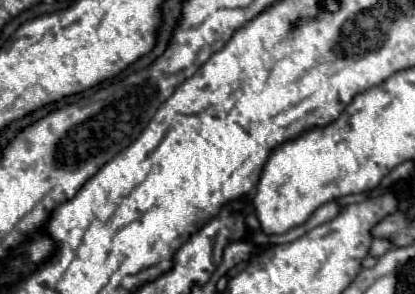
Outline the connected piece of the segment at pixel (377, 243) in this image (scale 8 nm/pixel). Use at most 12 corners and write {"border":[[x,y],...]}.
{"border":[[376,238],[370,246],[370,254],[380,258],[392,242],[386,238]]}

